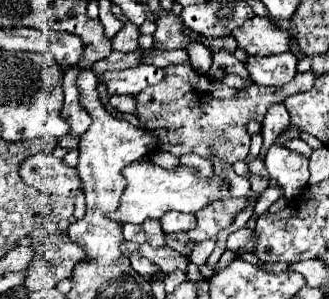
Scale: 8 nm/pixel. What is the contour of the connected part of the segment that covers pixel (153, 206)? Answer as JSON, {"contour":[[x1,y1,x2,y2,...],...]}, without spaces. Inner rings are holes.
{"contour":[[139,158,139,160,131,162,127,166,127,170,123,168,123,176,127,180,127,188,125,188,121,206,115,212,115,220,121,220,123,224,125,222,143,224,145,218,161,218,169,210,195,214,213,202,231,198,229,180,223,180,219,176,199,180,197,168,189,168,189,166,181,166,181,164,173,170,167,170,167,168,151,164,149,158]]}

